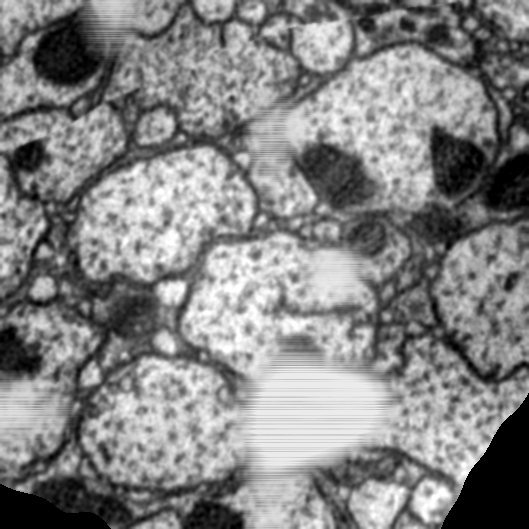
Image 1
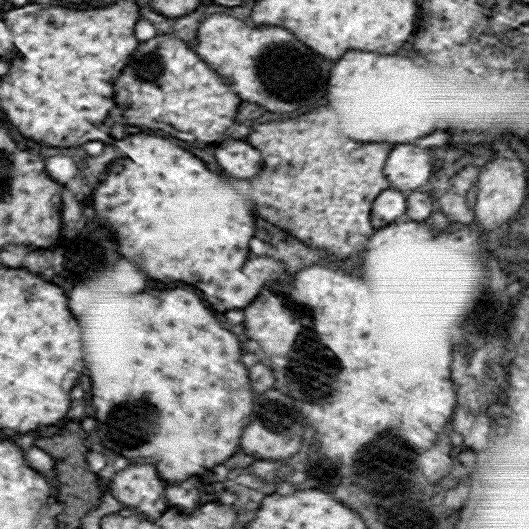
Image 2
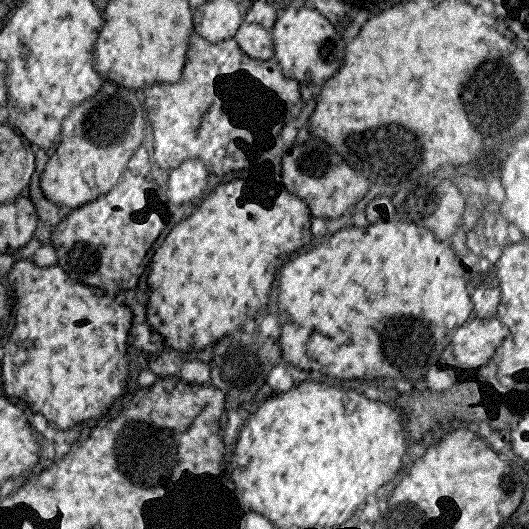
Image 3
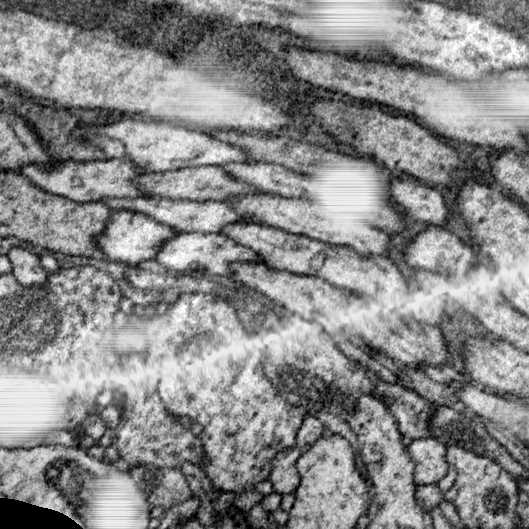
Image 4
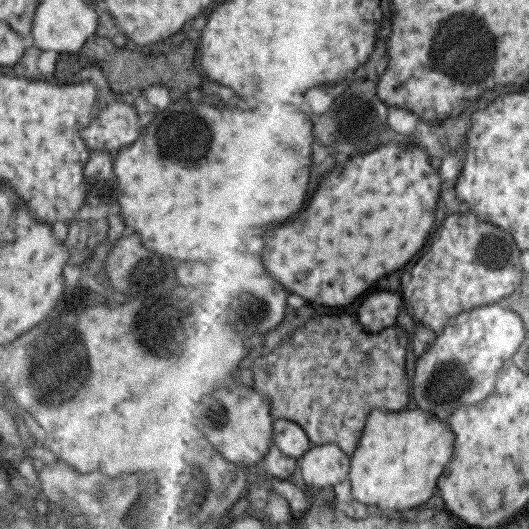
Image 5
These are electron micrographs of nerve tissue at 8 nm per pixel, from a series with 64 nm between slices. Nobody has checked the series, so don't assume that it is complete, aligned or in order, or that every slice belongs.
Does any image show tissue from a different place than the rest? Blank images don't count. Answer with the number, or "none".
4

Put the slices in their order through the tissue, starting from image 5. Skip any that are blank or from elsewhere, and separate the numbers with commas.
5, 3, 2, 1

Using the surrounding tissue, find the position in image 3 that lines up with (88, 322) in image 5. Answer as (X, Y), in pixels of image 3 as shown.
(471, 145)

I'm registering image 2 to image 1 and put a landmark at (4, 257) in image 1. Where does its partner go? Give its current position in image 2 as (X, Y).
(69, 118)

